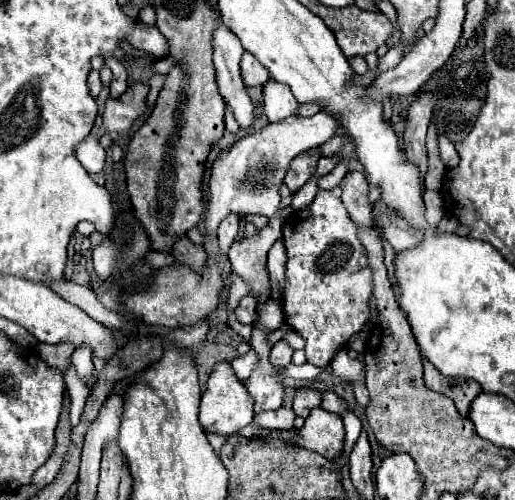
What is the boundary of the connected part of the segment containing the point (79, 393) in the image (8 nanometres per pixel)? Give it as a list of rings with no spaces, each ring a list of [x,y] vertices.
[[[71,366],[65,374],[65,382],[69,386],[69,392],[71,392],[71,426],[75,428],[79,424],[79,418],[81,418],[81,412],[85,408],[85,402],[87,402],[87,396],[89,396],[89,390],[85,390],[83,384],[79,384],[77,380],[77,374],[75,374],[75,368]]]

